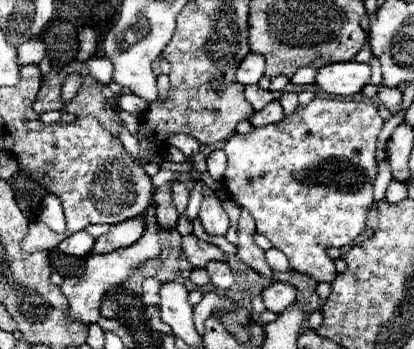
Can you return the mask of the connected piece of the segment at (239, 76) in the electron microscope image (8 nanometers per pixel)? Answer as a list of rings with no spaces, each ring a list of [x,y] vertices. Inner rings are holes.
[[[250,52],[236,70],[236,80],[248,86],[248,84],[258,84],[262,76],[264,76],[264,56]]]

